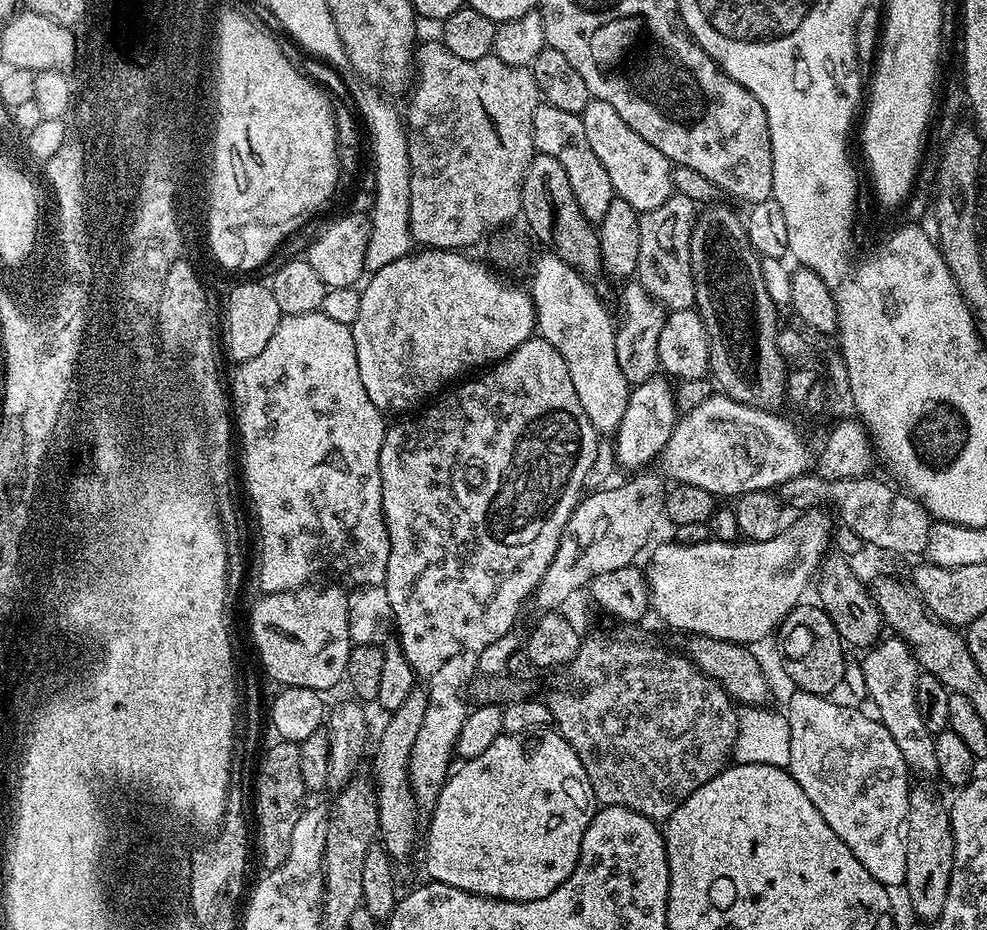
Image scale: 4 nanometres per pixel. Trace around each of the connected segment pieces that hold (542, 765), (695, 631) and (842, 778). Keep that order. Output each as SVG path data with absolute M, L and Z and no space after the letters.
M551 727L522 734L504 732L498 738L494 738L494 742L490 742L490 746L482 750L482 754L467 757L461 764L464 765L460 769L457 767L444 781L442 790L430 809L432 821L428 824L428 841L424 844L424 868L428 871L427 879L437 884L454 886L458 890L473 892L475 896L489 896L492 900L537 900L546 898L546 894L558 890L558 886L562 886L562 882L570 878L578 862L586 826L590 826L598 808L596 795L593 794L590 786L590 778L586 778L586 770L582 770L582 762L578 762L578 754L570 750L570 742L566 742L566 738L562 738L560 733Z
M813 506L807 512L799 513L795 518L796 521L792 525L785 527L777 536L770 538L766 542L754 542L753 540L741 539L739 542L731 540L711 539L706 542L698 542L697 544L677 544L669 542L669 544L660 544L652 552L652 557L648 560L648 568L646 567L646 579L648 581L648 599L650 608L653 613L657 612L666 623L672 628L677 628L680 634L691 634L694 636L709 636L710 638L718 638L726 642L734 642L745 646L756 646L759 640L764 640L768 635L775 633L780 627L780 623L789 616L793 608L801 603L804 591L808 588L808 583L813 583L814 577L817 575L818 569L829 551L828 539L832 536L832 524L828 521L828 516L824 512L819 512L819 507Z
M801 690L793 691L793 693L787 706L784 706L787 724L790 726L790 762L787 766L789 774L794 778L794 782L798 782L798 786L802 786L806 798L810 798L810 802L814 802L818 814L822 814L822 818L826 818L826 826L830 826L830 830L834 830L834 834L838 834L838 838L842 838L842 842L846 842L846 846L850 846L854 858L858 858L858 862L862 862L862 866L866 866L866 870L870 870L870 874L874 874L874 878L878 878L878 882L882 882L885 888L889 890L899 889L906 878L906 850L904 849L902 829L908 809L908 790L910 787L910 773L902 758L902 750L898 750L894 738L890 736L890 732L886 730L877 717L873 715L870 717L856 708L834 702L829 697L812 695Z

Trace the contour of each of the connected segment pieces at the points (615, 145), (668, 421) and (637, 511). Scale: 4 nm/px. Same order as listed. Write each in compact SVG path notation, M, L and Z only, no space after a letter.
M589 99L584 111L579 113L579 118L585 127L586 139L594 149L598 162L602 162L606 174L610 174L610 186L619 199L630 202L636 212L642 213L662 206L662 202L672 196L672 161L662 154L662 150L658 150L658 146L650 146L642 134L634 134L634 130L622 122L618 110L610 106L610 102Z
M657 374L629 391L626 414L622 414L622 422L614 433L615 463L621 469L645 469L645 465L651 460L653 463L670 441L678 419L678 409L673 385L668 385L667 382L669 383L663 375Z
M638 472L620 486L587 493L577 504L559 539L558 550L532 595L539 613L562 608L576 590L587 587L598 574L629 567L647 544L664 510L666 484L657 473Z

